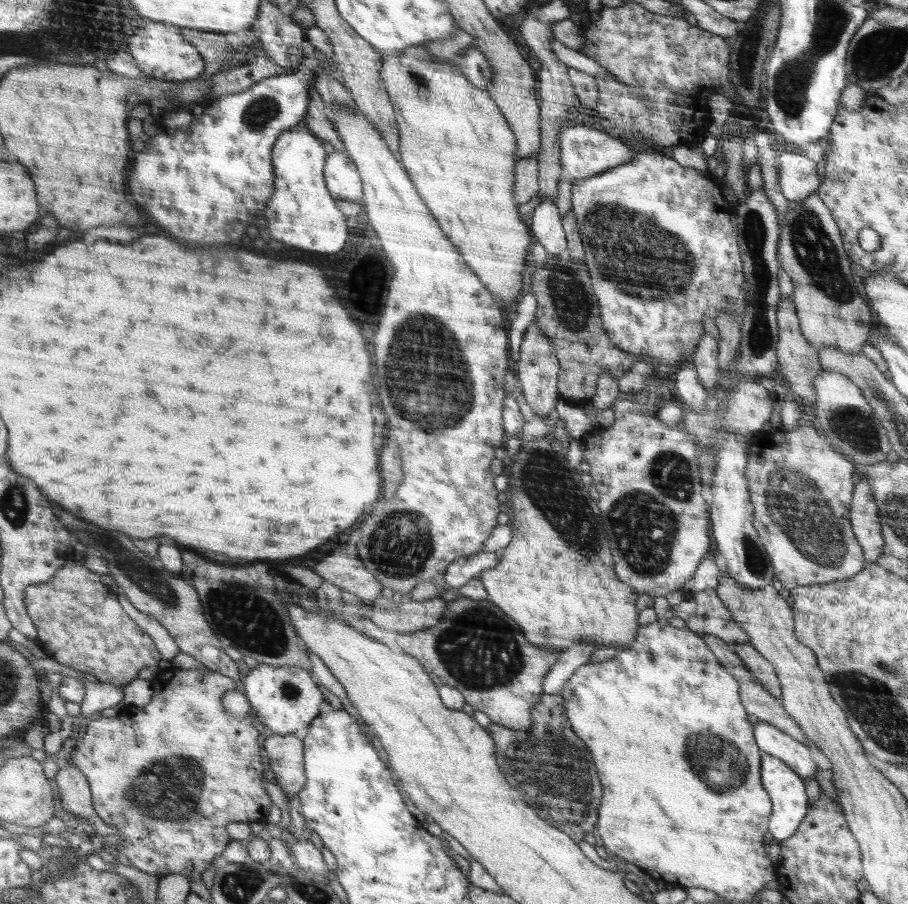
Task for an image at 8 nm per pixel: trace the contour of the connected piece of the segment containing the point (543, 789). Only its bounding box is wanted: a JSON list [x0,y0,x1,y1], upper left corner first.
[486,693,603,843]

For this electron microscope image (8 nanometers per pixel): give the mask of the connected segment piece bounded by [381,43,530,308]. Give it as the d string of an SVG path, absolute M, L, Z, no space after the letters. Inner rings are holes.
M423 44L411 46L407 50L403 50L394 56L383 56L383 66L381 66L381 74L384 78L384 84L388 94L392 94L392 102L396 102L396 114L400 114L400 130L399 130L399 156L401 162L408 170L409 174L417 190L420 198L427 203L427 210L435 216L442 228L444 235L454 243L460 246L460 250L464 250L464 258L468 258L468 266L472 266L472 270L476 270L479 278L482 278L484 286L491 290L492 294L496 294L497 301L504 308L516 308L516 296L522 290L522 270L526 264L526 254L530 248L530 232L526 228L526 224L522 222L520 214L518 214L518 206L515 201L515 166L516 162L516 143L517 140L514 131L503 115L499 106L491 98L489 90L480 90L474 83L468 82L468 79L456 67L452 60L447 58L433 58L429 52L423 47Z

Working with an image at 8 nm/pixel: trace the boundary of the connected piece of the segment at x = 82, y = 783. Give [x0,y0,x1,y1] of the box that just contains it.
[56,757,118,837]

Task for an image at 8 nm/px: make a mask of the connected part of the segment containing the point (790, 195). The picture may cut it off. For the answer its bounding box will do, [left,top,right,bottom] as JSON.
[778,152,820,201]

